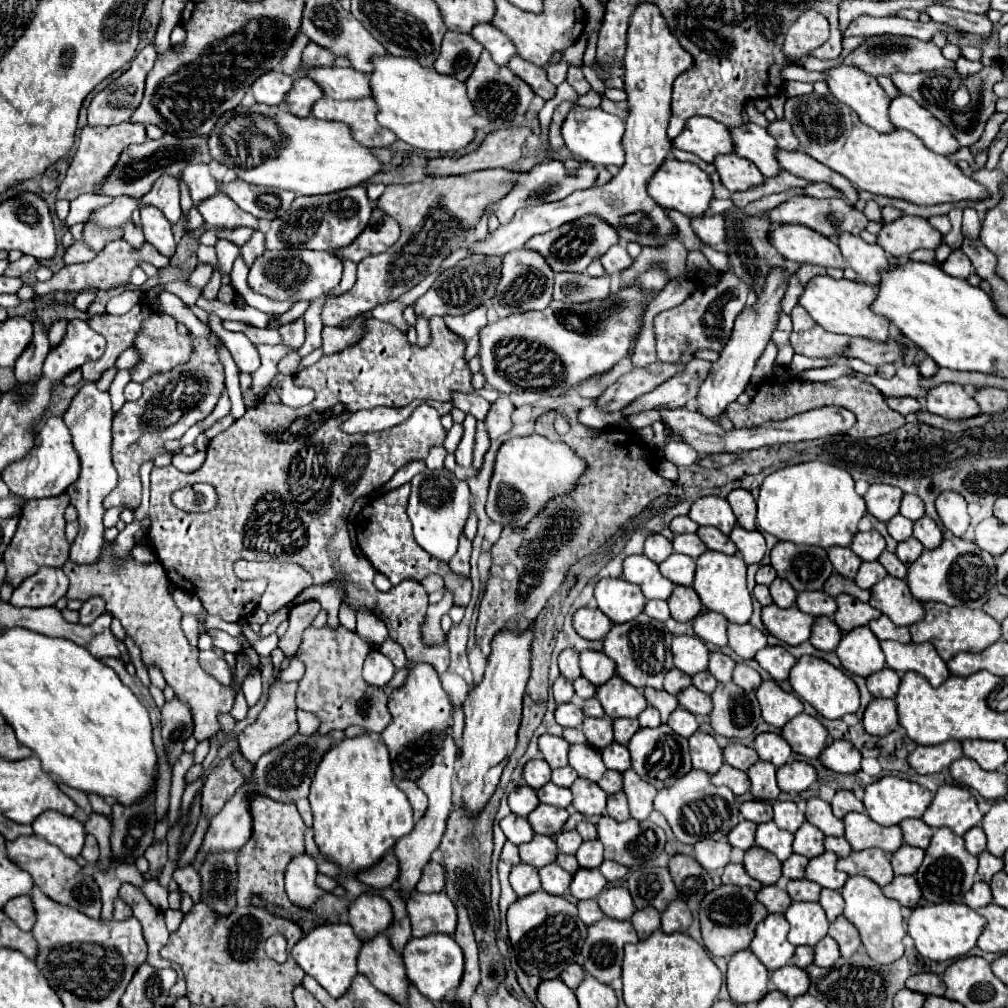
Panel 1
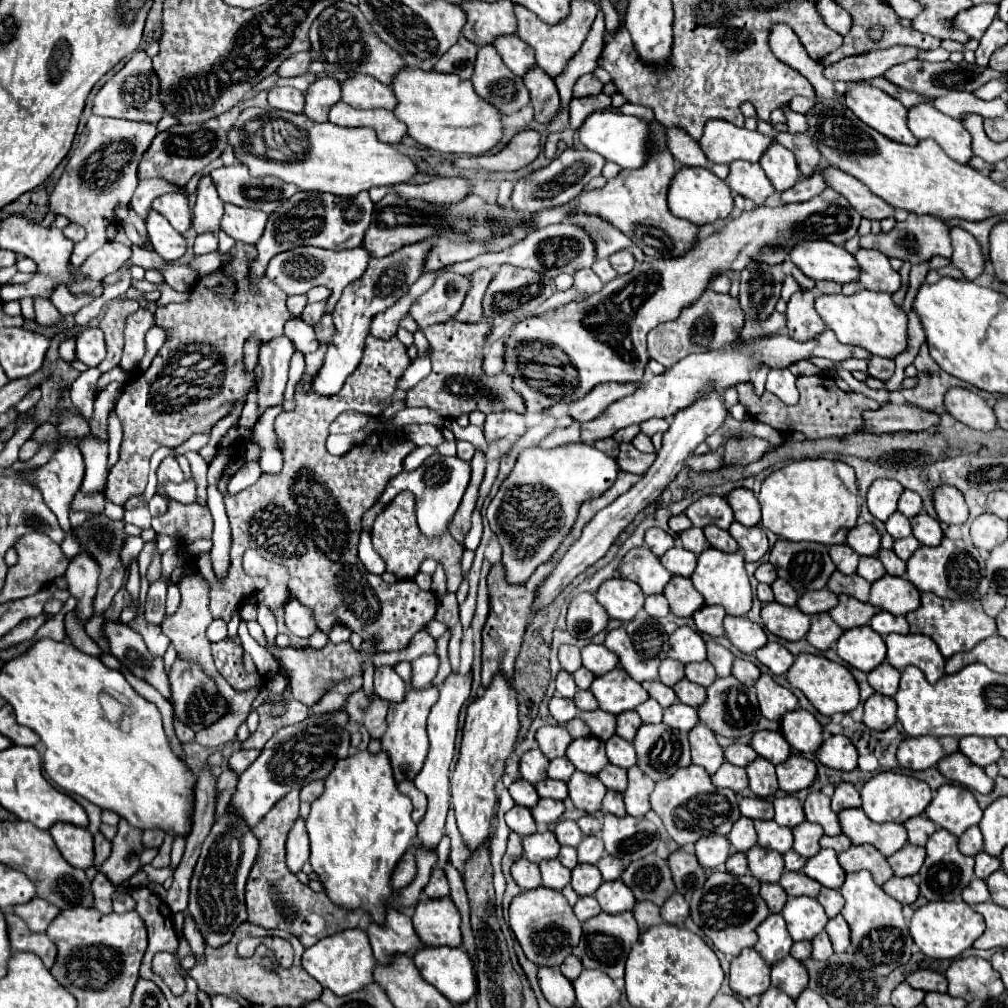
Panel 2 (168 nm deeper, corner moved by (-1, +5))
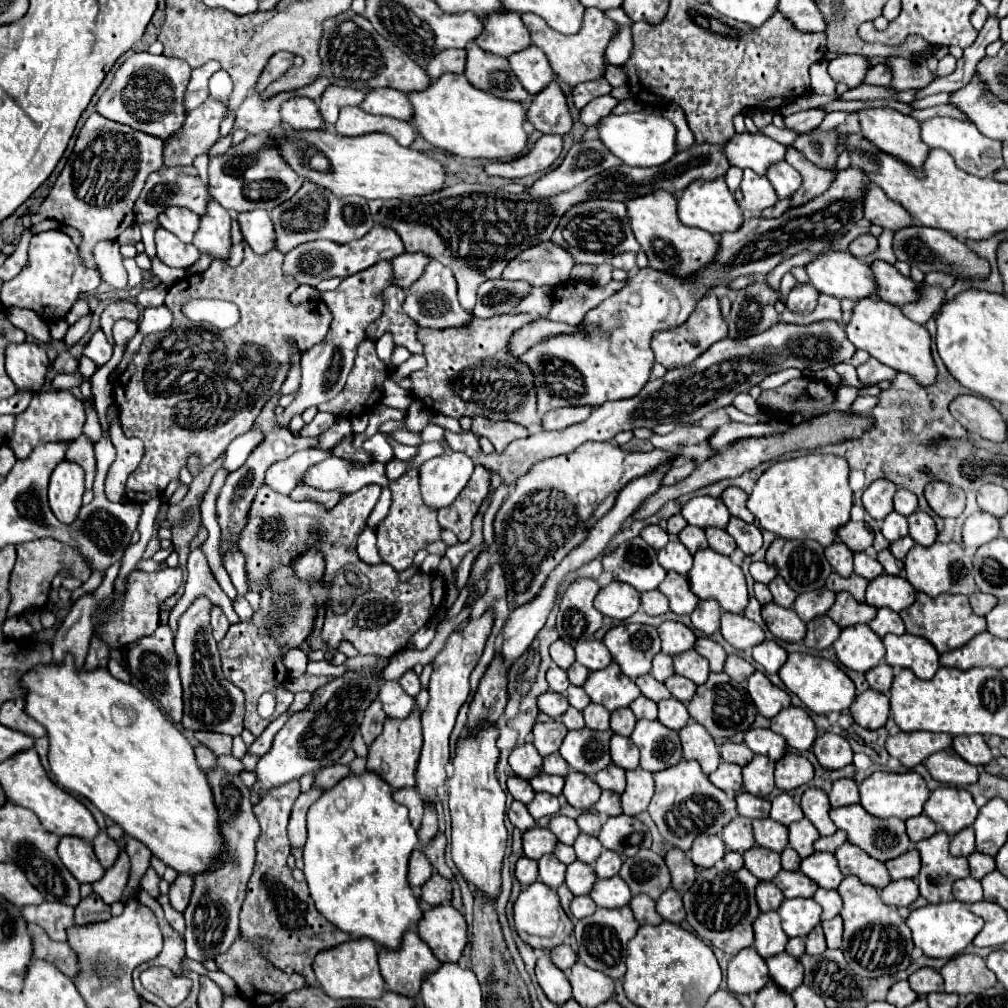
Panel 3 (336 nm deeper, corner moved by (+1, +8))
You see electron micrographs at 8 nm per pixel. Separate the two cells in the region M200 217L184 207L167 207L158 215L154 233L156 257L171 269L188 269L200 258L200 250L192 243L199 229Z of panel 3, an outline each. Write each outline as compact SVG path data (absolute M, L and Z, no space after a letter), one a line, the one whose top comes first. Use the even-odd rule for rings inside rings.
M167 207L158 215L158 225L186 244L192 243L194 234L199 229L200 217L184 207Z
M160 225L155 230L154 242L156 257L171 269L188 269L200 258L200 250L193 243L182 242Z

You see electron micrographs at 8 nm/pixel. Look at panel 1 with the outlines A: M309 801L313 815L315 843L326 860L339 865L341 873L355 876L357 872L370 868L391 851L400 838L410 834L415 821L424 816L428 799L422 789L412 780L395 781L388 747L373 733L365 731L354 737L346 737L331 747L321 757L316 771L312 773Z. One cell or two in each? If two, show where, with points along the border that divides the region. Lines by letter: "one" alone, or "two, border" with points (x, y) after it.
A: two, border (396, 782), (406, 796), (412, 810), (412, 817), (415, 820)

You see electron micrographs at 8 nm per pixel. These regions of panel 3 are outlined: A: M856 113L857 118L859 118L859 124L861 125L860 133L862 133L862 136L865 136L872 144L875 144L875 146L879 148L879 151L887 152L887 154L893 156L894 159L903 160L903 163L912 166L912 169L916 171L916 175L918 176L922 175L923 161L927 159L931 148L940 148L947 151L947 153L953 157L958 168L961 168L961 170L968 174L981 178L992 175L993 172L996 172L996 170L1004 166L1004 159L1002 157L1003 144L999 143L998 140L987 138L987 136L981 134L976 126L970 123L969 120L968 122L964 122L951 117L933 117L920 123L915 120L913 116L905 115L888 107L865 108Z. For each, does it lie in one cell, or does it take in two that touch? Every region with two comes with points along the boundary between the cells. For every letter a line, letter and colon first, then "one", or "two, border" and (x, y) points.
A: two, border (920, 123), (920, 137), (930, 148)

